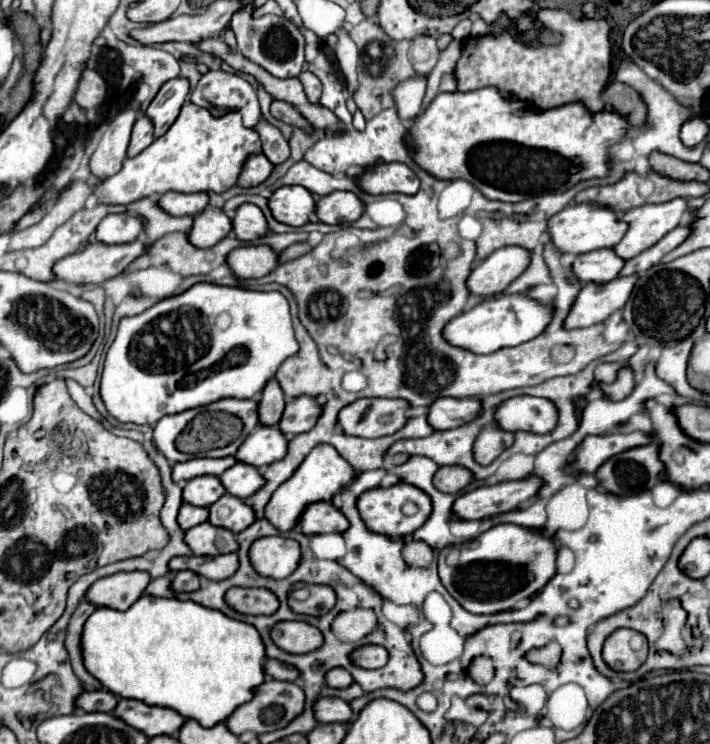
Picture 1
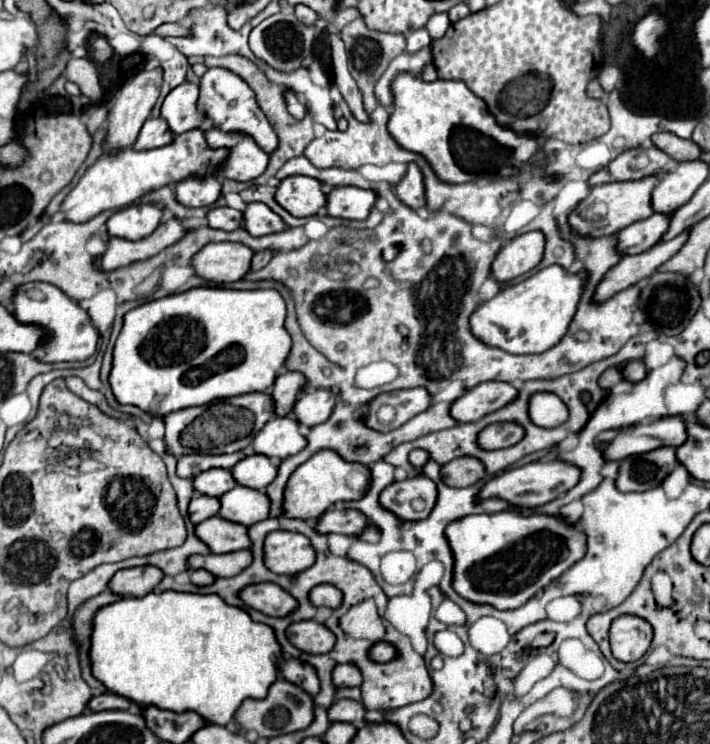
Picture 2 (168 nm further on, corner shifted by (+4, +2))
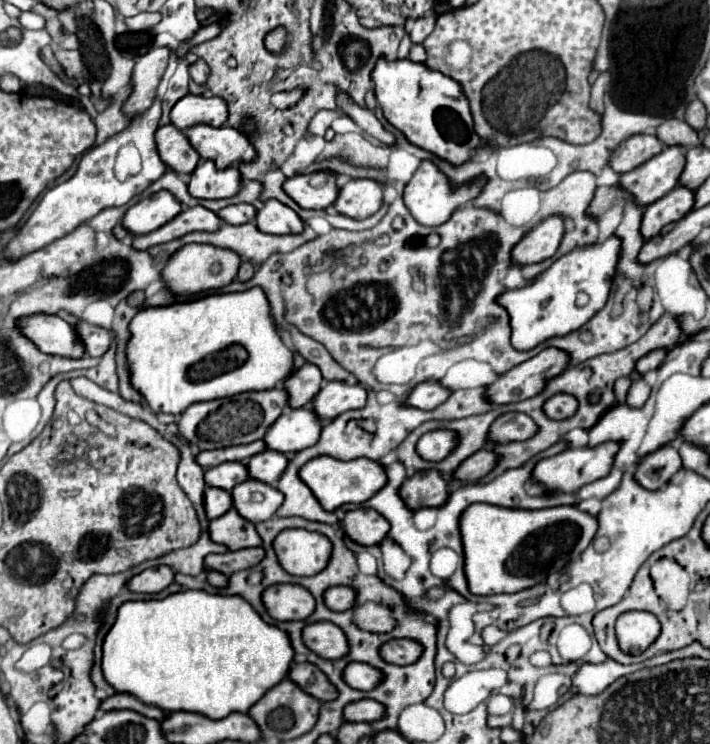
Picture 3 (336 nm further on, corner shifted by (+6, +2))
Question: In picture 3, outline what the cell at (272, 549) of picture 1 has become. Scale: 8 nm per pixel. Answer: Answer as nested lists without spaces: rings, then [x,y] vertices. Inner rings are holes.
[[[282,530],[274,540],[274,552],[288,574],[314,576],[328,564],[332,544],[318,532]]]

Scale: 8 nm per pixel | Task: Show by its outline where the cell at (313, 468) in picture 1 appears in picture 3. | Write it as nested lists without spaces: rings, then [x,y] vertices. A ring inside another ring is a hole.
[[[316,456],[316,458],[308,460],[300,468],[300,480],[312,490],[312,494],[316,496],[320,506],[324,510],[332,512],[338,506],[348,504],[348,502],[354,502],[354,504],[366,502],[380,488],[384,488],[386,472],[384,472],[382,464],[378,464],[374,460],[368,460],[368,458],[358,458],[358,460],[342,462],[342,460],[336,460],[332,456]]]

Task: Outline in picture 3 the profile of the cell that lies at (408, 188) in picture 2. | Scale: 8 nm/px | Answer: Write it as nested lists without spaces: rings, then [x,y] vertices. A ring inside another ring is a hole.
[[[424,160],[418,170],[414,172],[412,180],[406,184],[406,190],[404,190],[404,204],[406,208],[410,210],[410,214],[424,226],[438,226],[442,222],[446,222],[450,218],[450,214],[456,210],[456,208],[462,208],[466,204],[470,204],[478,192],[480,192],[480,186],[484,184],[484,178],[480,178],[478,182],[474,182],[472,186],[462,186],[458,190],[454,190],[448,182],[448,178],[430,162],[430,160]]]

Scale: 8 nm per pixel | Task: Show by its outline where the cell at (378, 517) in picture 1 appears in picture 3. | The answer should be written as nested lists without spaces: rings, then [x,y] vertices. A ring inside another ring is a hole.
[[[436,470],[416,472],[412,478],[404,480],[398,494],[408,510],[420,510],[426,506],[438,508],[448,498],[448,484]]]

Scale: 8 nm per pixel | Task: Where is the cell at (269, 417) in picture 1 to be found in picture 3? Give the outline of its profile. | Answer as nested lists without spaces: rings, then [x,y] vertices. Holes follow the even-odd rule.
[[[304,364],[296,368],[286,380],[284,390],[288,392],[288,406],[290,408],[302,408],[306,406],[320,390],[322,374],[314,364]]]

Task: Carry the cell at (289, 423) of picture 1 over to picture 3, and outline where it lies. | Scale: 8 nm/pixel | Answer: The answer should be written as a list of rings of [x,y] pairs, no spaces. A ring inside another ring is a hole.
[[[326,382],[310,402],[312,410],[320,420],[336,418],[338,414],[352,408],[362,408],[364,404],[366,404],[366,388],[360,384],[344,384],[344,382]]]

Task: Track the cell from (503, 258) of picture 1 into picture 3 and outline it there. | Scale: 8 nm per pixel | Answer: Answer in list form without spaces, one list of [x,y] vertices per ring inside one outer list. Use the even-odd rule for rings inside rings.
[[[550,216],[536,224],[528,234],[512,248],[512,266],[528,266],[552,258],[564,234],[564,220],[560,216]]]

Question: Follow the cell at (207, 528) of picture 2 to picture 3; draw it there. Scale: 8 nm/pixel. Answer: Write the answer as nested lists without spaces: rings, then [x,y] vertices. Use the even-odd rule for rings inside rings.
[[[230,508],[224,516],[210,520],[208,532],[210,532],[210,540],[224,544],[228,550],[260,546],[260,542],[262,542],[254,524],[250,524],[248,520],[238,516],[238,512],[234,508]]]

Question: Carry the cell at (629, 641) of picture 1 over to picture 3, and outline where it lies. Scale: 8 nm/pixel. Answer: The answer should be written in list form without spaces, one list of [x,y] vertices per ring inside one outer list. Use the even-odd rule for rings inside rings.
[[[624,612],[616,620],[616,638],[626,654],[642,654],[660,634],[660,622],[650,612]]]

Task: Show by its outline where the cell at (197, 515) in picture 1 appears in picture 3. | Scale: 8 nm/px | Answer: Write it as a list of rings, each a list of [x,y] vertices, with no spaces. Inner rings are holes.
[[[206,488],[204,490],[204,510],[208,520],[214,520],[232,508],[230,492],[222,492],[220,488]]]

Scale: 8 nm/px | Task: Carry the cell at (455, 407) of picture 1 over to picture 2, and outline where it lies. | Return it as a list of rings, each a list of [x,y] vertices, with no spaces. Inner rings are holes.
[[[482,382],[460,396],[450,412],[458,422],[476,422],[482,416],[500,410],[504,404],[510,404],[516,396],[518,390],[508,382]]]

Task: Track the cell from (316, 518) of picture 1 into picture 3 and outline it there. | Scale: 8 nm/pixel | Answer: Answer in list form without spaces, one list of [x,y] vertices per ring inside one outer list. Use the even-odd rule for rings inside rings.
[[[358,508],[346,512],[342,520],[342,528],[354,542],[362,546],[380,544],[380,540],[388,534],[390,524],[382,514],[378,514],[372,508]]]

